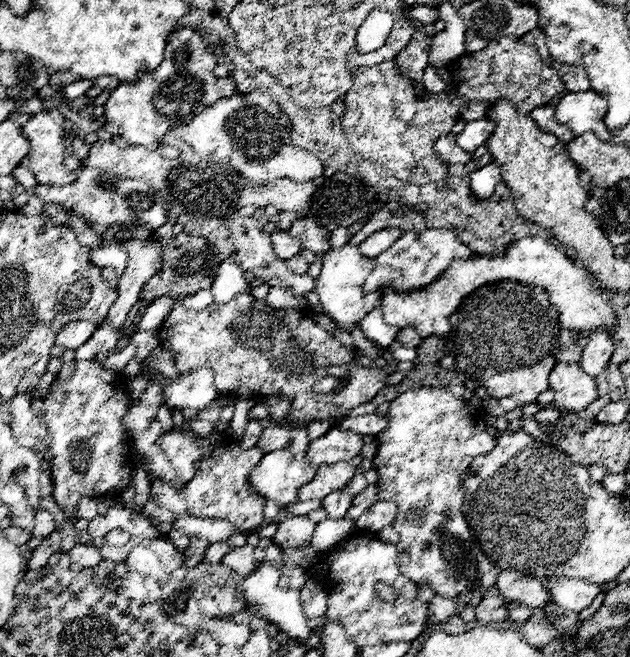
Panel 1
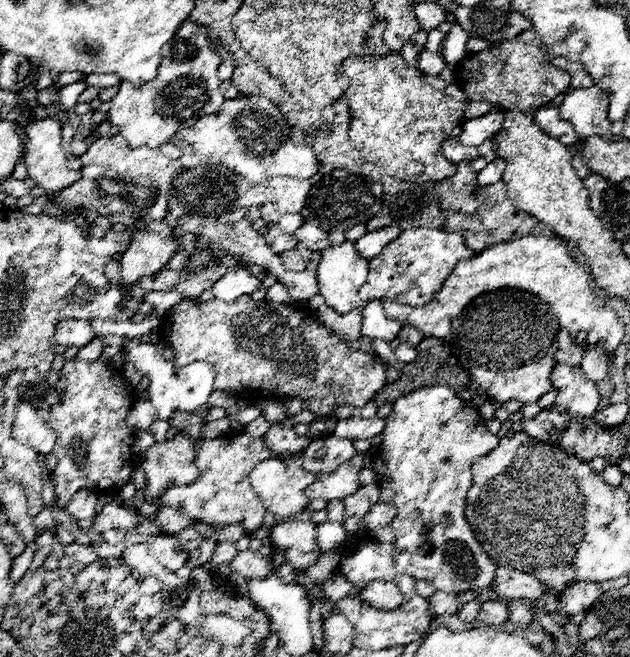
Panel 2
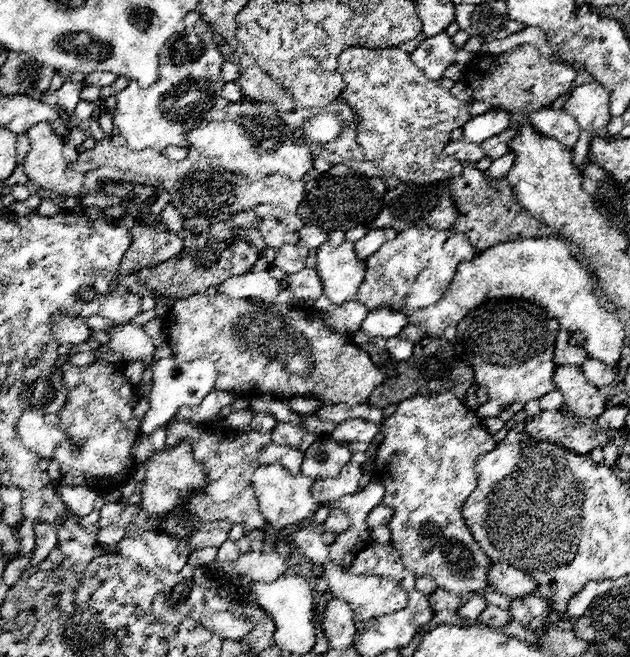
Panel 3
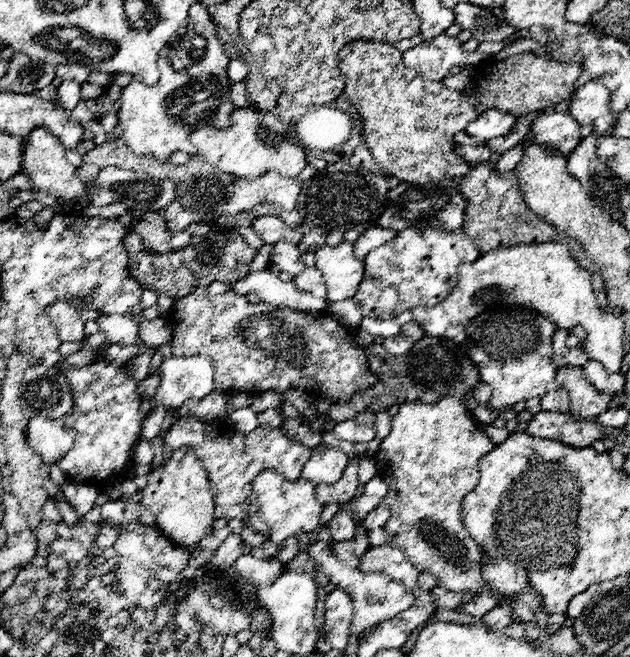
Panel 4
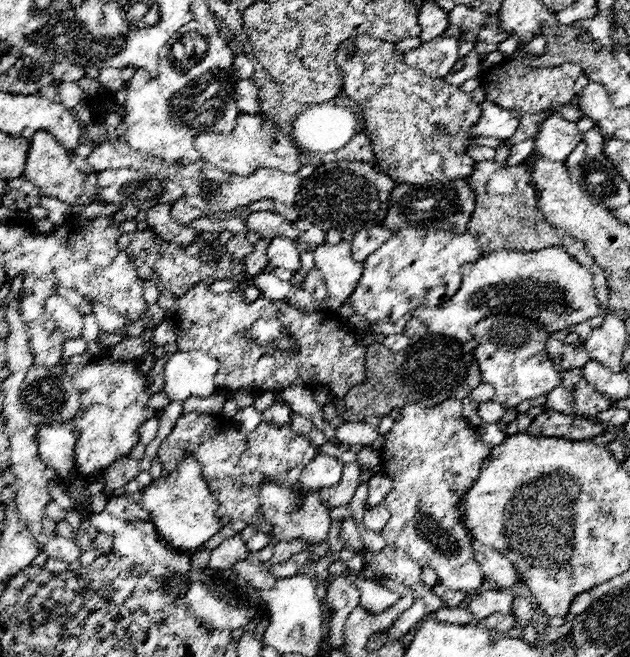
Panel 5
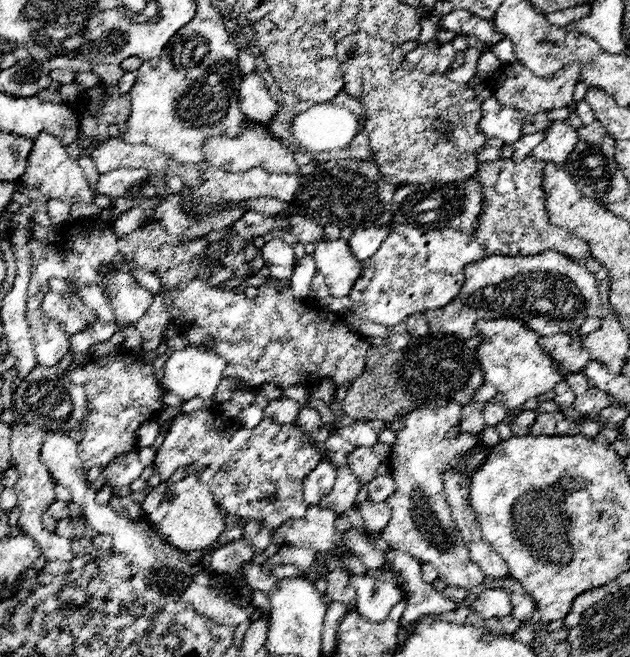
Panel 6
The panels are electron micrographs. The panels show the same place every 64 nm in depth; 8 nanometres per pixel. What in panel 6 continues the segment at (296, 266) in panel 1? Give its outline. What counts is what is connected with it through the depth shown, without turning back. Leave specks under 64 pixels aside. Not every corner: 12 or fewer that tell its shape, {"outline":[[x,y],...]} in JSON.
{"outline":[[270,240],[262,248],[266,264],[294,268],[292,244]]}

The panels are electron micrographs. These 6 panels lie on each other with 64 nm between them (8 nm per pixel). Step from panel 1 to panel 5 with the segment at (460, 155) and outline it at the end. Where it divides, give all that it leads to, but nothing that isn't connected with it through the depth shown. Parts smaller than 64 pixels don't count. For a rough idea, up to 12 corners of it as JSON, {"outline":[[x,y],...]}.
{"outline":[[472,146],[466,154],[474,162],[494,160],[496,150],[488,146]]}

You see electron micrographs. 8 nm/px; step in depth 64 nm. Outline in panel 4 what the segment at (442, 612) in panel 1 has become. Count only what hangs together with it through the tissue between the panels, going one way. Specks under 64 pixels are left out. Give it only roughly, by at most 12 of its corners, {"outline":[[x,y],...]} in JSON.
{"outline":[[434,588],[438,610],[456,610],[462,604],[460,592]]}

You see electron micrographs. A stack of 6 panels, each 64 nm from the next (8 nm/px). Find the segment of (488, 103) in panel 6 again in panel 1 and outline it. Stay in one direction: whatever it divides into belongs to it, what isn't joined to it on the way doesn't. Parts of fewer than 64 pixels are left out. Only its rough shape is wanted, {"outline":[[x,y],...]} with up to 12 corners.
{"outline":[[486,118],[466,122],[456,144],[474,152],[490,138],[494,122]]}

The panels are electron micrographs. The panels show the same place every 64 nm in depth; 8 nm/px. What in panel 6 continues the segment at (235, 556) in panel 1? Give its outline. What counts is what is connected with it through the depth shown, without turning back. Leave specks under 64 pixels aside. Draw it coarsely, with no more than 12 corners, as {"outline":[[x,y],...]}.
{"outline":[[242,564],[242,574],[254,590],[274,590],[276,578],[262,566]]}

